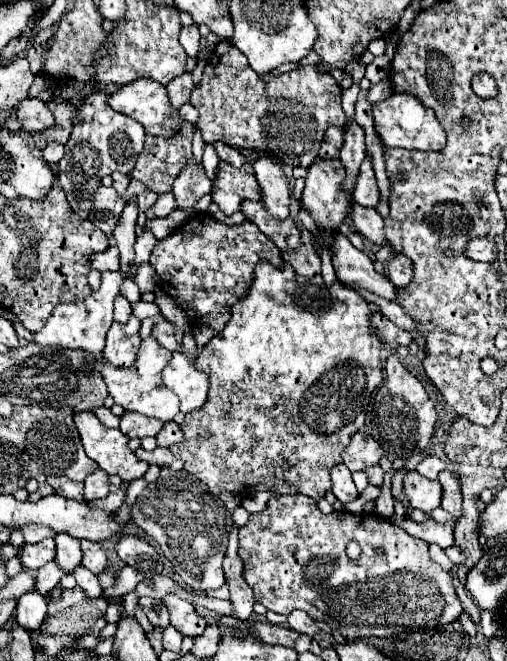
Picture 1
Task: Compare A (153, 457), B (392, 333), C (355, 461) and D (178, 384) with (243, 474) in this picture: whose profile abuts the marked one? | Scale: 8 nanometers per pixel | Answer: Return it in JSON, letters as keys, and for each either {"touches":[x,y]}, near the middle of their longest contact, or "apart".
{"A":{"touches":[176,456]},"B":{"touches":[372,330]},"C":{"touches":[347,445]},"D":{"touches":[208,388]}}

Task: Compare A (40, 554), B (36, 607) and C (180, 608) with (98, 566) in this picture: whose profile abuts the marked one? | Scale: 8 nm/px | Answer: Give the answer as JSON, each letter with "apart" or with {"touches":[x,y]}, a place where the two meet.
{"A":"apart","B":"apart","C":"apart"}

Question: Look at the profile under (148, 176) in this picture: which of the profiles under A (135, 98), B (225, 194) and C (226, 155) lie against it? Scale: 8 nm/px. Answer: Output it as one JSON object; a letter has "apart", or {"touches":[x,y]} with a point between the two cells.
{"A":{"touches":[167,137]},"B":"apart","C":"apart"}

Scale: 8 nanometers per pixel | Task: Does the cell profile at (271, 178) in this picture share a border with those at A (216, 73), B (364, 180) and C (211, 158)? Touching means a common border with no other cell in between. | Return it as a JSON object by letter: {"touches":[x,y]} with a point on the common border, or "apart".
{"A":{"touches":[274,160]},"B":"apart","C":"apart"}

